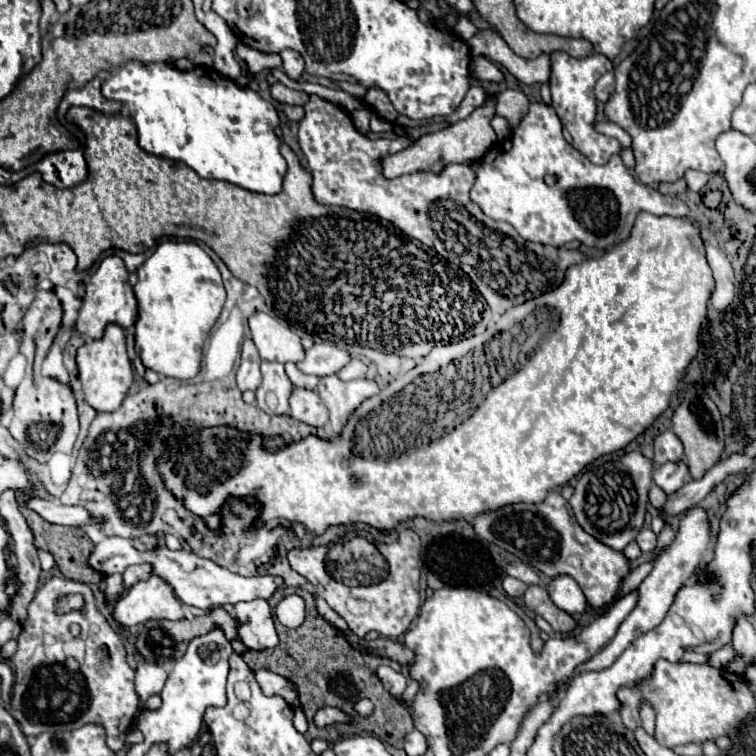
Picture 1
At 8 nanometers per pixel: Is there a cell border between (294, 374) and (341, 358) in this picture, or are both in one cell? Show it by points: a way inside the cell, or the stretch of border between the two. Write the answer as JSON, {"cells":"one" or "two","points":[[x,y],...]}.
{"cells":"two","points":[[296,363],[298,370],[301,370],[304,374],[319,377]]}

